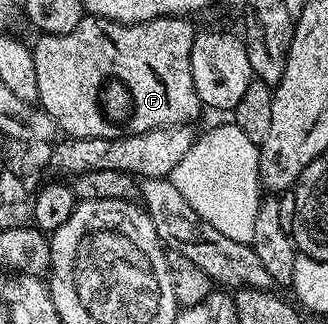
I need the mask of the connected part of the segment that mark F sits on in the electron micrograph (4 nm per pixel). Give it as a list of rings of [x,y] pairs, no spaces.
[[[85,16],[74,32],[40,34],[32,46],[40,108],[56,121],[65,135],[74,138],[117,138],[145,134],[163,126],[195,123],[202,103],[190,72],[190,52],[198,30],[188,22],[191,21],[184,16],[169,16],[127,26],[105,18]]]

